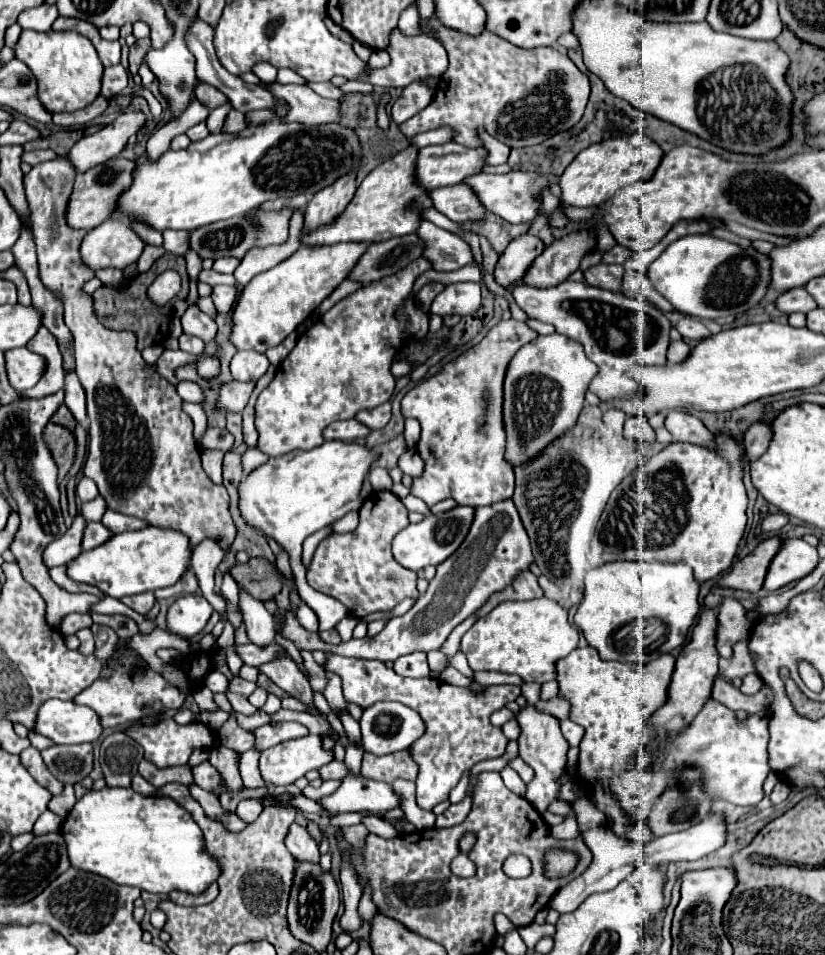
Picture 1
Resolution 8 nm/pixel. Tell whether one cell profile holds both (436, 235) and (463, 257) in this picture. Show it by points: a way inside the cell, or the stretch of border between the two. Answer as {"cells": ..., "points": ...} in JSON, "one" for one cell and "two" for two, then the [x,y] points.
{"cells":"one","points":[[454,241]]}

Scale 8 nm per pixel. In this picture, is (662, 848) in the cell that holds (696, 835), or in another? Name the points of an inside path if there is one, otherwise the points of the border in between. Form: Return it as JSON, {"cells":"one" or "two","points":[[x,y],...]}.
{"cells":"one","points":[[678,839]]}

